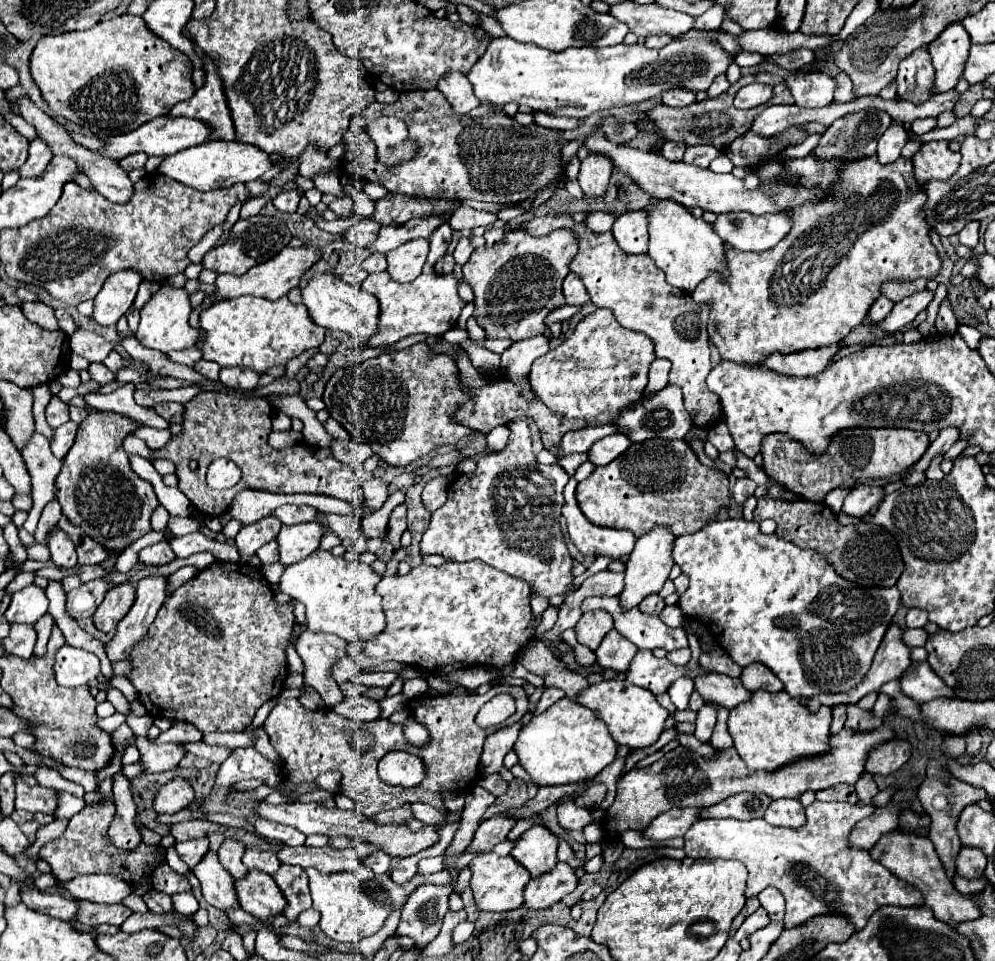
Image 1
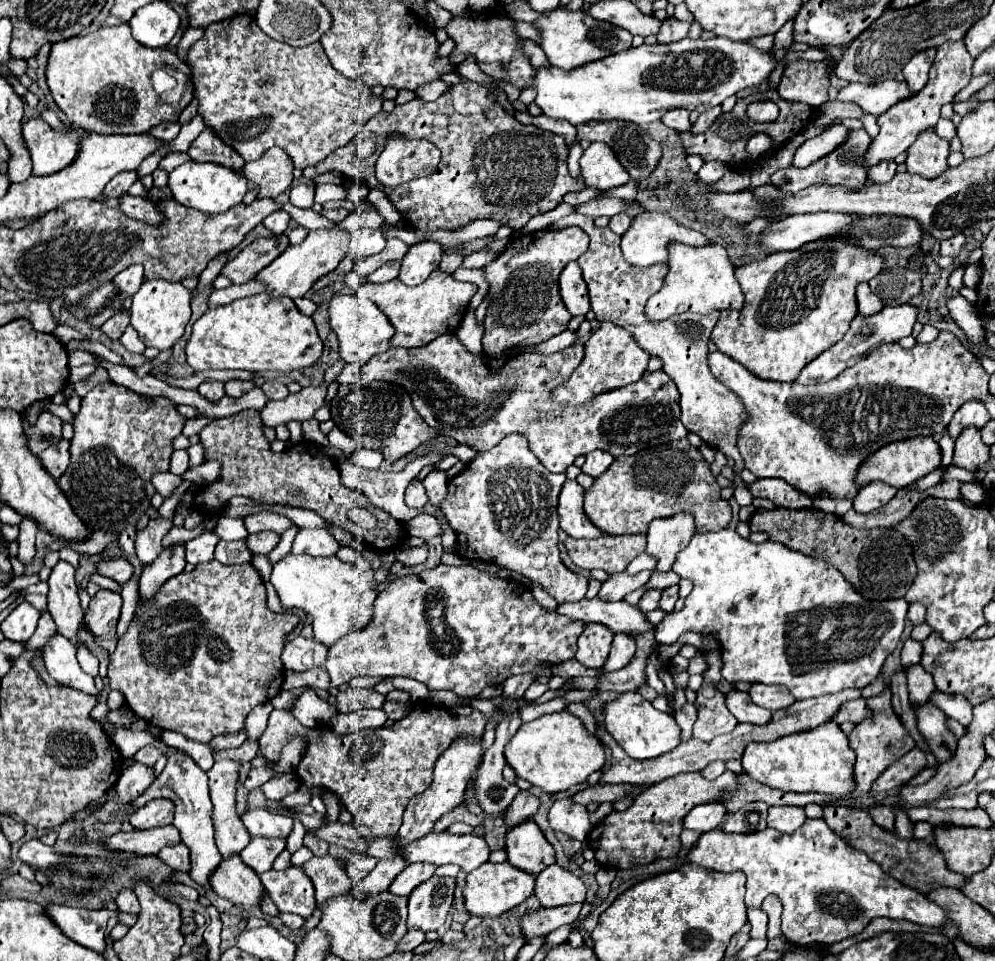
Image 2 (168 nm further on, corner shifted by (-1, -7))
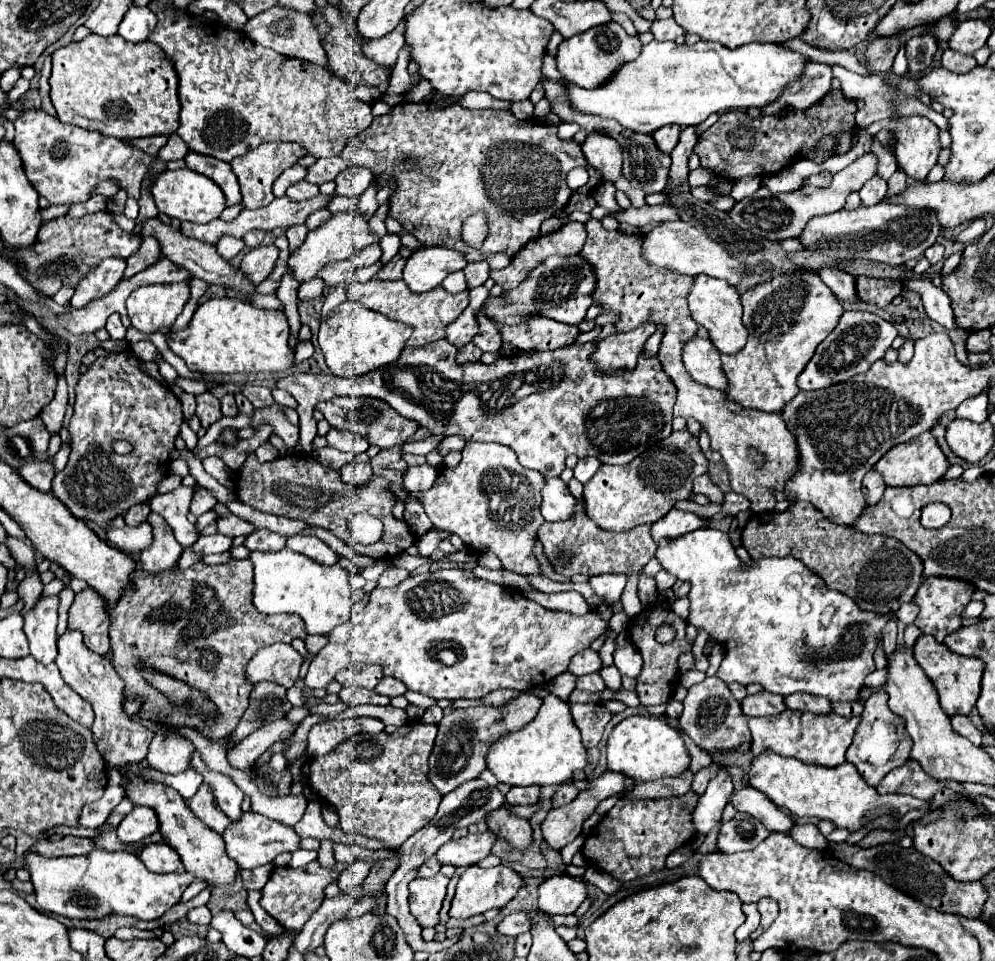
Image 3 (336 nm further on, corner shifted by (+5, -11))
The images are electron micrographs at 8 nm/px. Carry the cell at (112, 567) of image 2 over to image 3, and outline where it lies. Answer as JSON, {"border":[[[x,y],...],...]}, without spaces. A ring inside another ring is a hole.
{"border":[[[230,560],[228,564],[206,566],[198,562],[186,570],[168,570],[156,576],[132,576],[132,588],[122,594],[122,598],[112,606],[110,618],[110,646],[114,652],[112,664],[120,678],[126,682],[124,694],[126,700],[142,698],[138,716],[152,718],[160,716],[160,722],[170,726],[188,726],[198,730],[200,734],[222,740],[228,736],[242,718],[244,710],[248,708],[248,700],[253,684],[246,680],[246,664],[254,658],[254,654],[262,646],[270,646],[276,642],[292,642],[296,636],[306,638],[306,630],[300,616],[266,616],[256,612],[252,604],[252,590],[254,590],[254,572],[250,560]],[[142,670],[156,670],[180,682],[186,682],[190,688],[204,692],[216,706],[216,716],[206,714],[190,714],[190,704],[174,704],[162,692],[154,690],[150,682],[144,680]]]}

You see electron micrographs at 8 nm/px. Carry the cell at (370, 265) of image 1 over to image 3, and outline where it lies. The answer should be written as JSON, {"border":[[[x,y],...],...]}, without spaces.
{"border":[[[396,254],[388,264],[382,266],[382,270],[376,274],[376,278],[378,280],[400,280],[404,264],[406,264],[406,260],[400,254]]]}

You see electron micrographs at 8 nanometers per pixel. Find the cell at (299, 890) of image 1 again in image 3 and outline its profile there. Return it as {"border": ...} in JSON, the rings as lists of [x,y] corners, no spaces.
{"border":[[[318,860],[302,866],[302,868],[276,868],[270,874],[270,880],[266,882],[266,886],[262,888],[262,898],[260,898],[260,906],[272,916],[276,918],[284,928],[292,928],[292,930],[300,930],[304,926],[304,922],[314,914],[314,910],[322,904],[324,900],[324,888],[338,880],[338,876],[342,874],[344,864],[338,862],[332,870],[322,868],[318,864]]]}

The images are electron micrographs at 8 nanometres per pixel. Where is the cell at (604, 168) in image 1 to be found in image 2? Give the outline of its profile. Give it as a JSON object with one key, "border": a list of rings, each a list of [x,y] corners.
{"border":[[[592,142],[584,150],[580,158],[580,168],[586,186],[596,186],[600,190],[610,190],[630,180],[628,170],[620,164],[620,160],[616,160],[612,148],[602,142]]]}

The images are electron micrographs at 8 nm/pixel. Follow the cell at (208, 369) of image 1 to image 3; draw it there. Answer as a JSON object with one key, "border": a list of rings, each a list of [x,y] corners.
{"border":[[[202,392],[196,396],[196,402],[198,402],[198,408],[196,408],[196,416],[200,418],[202,426],[208,428],[212,422],[220,420],[222,418],[222,412],[220,412],[220,400],[212,394],[212,392]]]}

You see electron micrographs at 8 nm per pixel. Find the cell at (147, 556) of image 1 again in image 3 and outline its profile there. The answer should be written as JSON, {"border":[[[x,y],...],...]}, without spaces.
{"border":[[[142,522],[140,526],[124,526],[124,528],[108,528],[106,536],[110,544],[122,552],[138,554],[150,546],[152,540],[152,528],[150,524]]]}

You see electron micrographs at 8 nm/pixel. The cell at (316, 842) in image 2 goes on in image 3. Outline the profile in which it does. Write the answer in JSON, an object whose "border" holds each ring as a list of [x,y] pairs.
{"border":[[[246,812],[240,822],[230,824],[226,828],[226,832],[222,834],[224,842],[226,842],[226,852],[228,856],[240,866],[240,868],[258,868],[258,866],[266,866],[270,862],[274,862],[274,858],[282,852],[294,852],[300,848],[300,836],[294,832],[292,826],[286,826],[282,822],[276,822],[268,816],[256,814],[256,812]]]}

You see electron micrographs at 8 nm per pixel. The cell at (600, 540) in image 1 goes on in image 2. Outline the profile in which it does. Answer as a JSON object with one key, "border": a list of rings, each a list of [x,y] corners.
{"border":[[[566,480],[558,496],[560,530],[572,538],[596,538],[602,532],[588,520],[582,508],[584,488],[576,480]]]}

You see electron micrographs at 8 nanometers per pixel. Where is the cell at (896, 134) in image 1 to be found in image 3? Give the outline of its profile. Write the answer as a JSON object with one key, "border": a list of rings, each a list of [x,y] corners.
{"border":[[[872,176],[862,188],[860,188],[860,198],[862,198],[862,204],[864,206],[874,206],[878,204],[884,196],[886,196],[886,190],[888,190],[888,184],[882,176]]]}

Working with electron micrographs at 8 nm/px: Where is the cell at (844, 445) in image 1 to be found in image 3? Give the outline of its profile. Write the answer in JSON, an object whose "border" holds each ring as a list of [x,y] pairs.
{"border":[[[924,432],[922,436],[916,436],[906,444],[898,444],[890,448],[890,452],[886,452],[886,456],[882,456],[878,464],[874,464],[874,470],[884,476],[886,486],[918,486],[918,484],[932,484],[940,480],[948,466],[950,464],[942,454],[942,450],[938,448],[932,432]]]}

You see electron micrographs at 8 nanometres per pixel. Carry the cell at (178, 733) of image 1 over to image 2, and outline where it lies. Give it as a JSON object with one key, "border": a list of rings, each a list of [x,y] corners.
{"border":[[[242,730],[242,732],[236,732],[236,734],[224,734],[224,736],[216,736],[212,742],[210,742],[210,746],[214,748],[214,750],[228,750],[228,748],[238,748],[238,746],[242,746],[244,742],[246,742],[246,730]]]}

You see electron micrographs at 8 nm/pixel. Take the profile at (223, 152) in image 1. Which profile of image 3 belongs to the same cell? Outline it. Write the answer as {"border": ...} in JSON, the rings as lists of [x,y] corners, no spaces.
{"border":[[[190,168],[162,172],[162,176],[158,176],[152,186],[152,196],[154,196],[160,212],[164,212],[176,220],[190,220],[190,222],[200,222],[200,224],[206,224],[206,222],[218,218],[222,214],[222,210],[226,208],[224,196],[222,196],[222,190],[218,188],[218,184],[214,184],[214,180],[210,180],[208,176],[202,176]]]}

